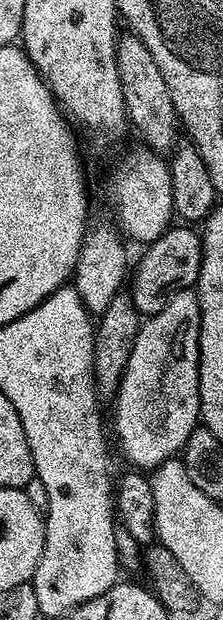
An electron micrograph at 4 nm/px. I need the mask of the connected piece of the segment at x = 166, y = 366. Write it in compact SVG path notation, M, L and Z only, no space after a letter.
M194 289L178 291L169 298L157 315L148 317L139 328L138 336L134 340L133 351L126 363L126 370L122 374L118 390L113 397L115 403L115 434L124 456L132 463L132 467L139 470L154 470L157 465L178 455L187 443L189 434L200 421L200 376L199 376L199 342L200 342L200 302L198 293Z

